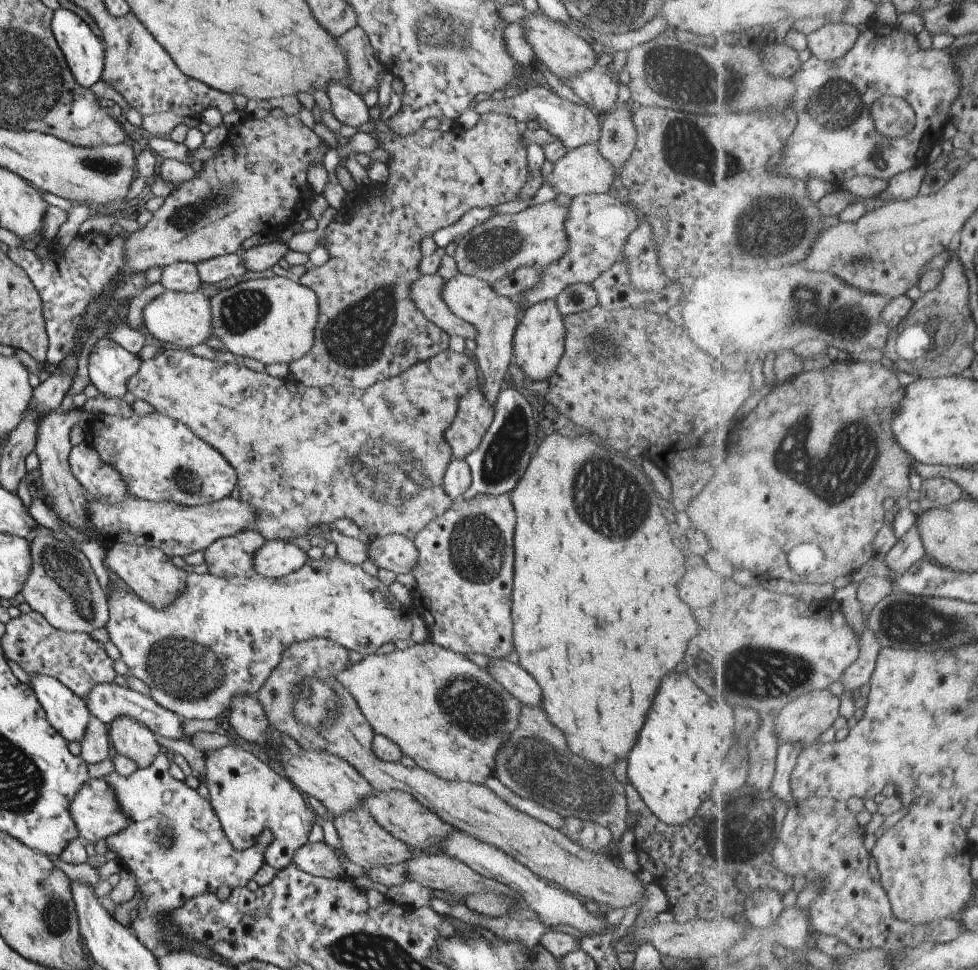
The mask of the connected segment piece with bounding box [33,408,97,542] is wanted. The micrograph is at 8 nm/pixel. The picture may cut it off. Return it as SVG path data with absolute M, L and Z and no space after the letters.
M72 409L67 413L57 413L55 411L46 414L39 422L36 434L36 443L33 452L38 458L38 470L40 472L41 490L45 496L45 501L58 517L59 521L67 523L69 527L82 533L91 541L96 540L96 528L88 521L88 500L84 488L73 478L68 465L68 452L72 447L69 444L67 434L71 426L79 426L85 431L89 422L97 420L97 415L87 413L79 409Z

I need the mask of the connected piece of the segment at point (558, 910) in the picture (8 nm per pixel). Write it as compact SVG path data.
M463 832L453 833L449 838L444 839L439 846L439 852L449 857L453 857L458 861L464 862L471 870L478 872L481 876L493 880L495 883L503 883L511 890L517 891L525 906L537 913L541 918L541 923L545 926L555 926L557 924L567 924L581 932L590 932L598 934L605 924L603 917L595 917L583 908L583 903L569 896L569 892L565 890L561 892L555 886L545 884L543 880L539 880L528 868L507 856L504 852L496 849L493 845L478 841L476 838L469 836Z

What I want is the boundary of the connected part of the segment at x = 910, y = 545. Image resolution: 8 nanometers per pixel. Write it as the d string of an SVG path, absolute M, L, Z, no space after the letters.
M915 523L909 529L909 532L901 540L897 541L897 544L885 558L885 562L887 562L889 570L891 570L889 578L893 580L895 585L900 576L916 568L927 557L927 548L925 548L923 540L921 540L919 528L917 528L917 523Z

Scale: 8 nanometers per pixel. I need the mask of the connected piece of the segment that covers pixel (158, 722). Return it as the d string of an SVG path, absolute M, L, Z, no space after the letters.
M115 683L96 684L83 702L90 716L100 720L106 726L115 719L130 718L148 728L153 734L160 734L173 740L182 738L180 730L183 718L159 706L151 697L132 689L117 686Z

